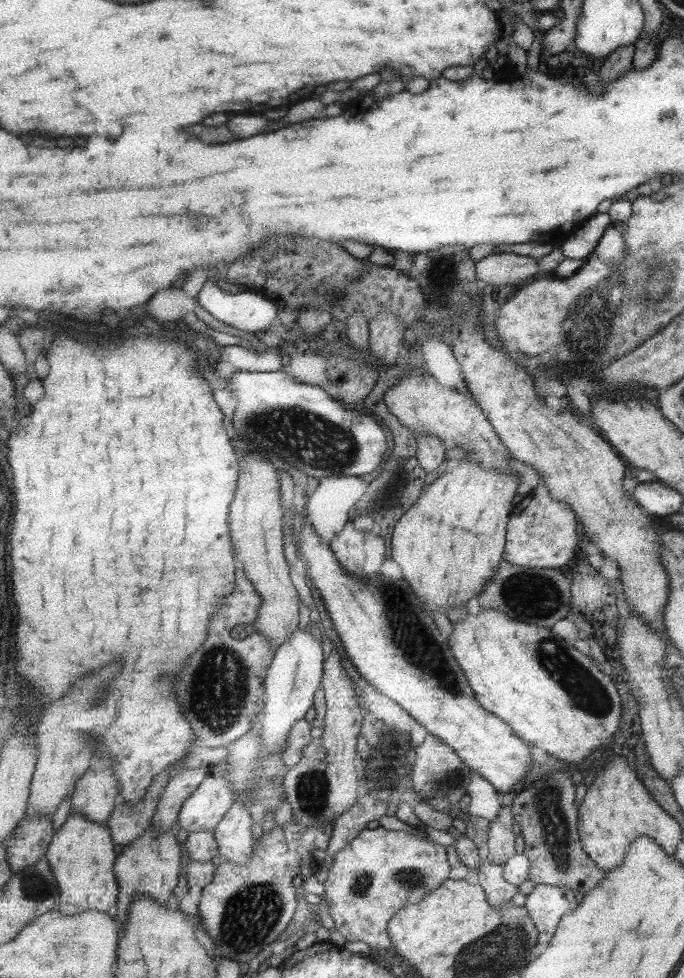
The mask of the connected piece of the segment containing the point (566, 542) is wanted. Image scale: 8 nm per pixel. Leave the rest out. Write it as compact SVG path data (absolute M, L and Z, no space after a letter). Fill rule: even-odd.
M540 476L534 489L517 498L510 518L507 519L505 552L502 558L508 563L529 568L558 569L571 560L577 544L577 520L569 505L549 498L547 487Z

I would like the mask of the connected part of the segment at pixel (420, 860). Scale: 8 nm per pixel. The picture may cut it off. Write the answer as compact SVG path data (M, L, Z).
M382 827L363 829L349 844L346 844L335 853L331 868L326 872L323 880L324 894L321 902L326 901L327 911L333 920L333 929L337 930L345 942L361 940L370 949L379 954L388 956L391 949L391 939L386 931L387 923L403 907L419 903L435 891L441 883L446 882L449 874L449 864L445 856L445 847L427 839L411 835L405 830L385 830Z

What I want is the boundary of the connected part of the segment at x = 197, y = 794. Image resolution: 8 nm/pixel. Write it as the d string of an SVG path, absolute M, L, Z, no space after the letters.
M221 762L208 767L206 775L193 794L182 804L177 827L187 833L212 831L231 807L233 793L227 781L226 764Z

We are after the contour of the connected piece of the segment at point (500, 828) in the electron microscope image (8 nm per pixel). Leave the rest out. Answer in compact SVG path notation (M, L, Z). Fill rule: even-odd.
M503 805L498 818L488 824L486 858L501 866L515 853L516 837L511 831L512 823L510 806Z

